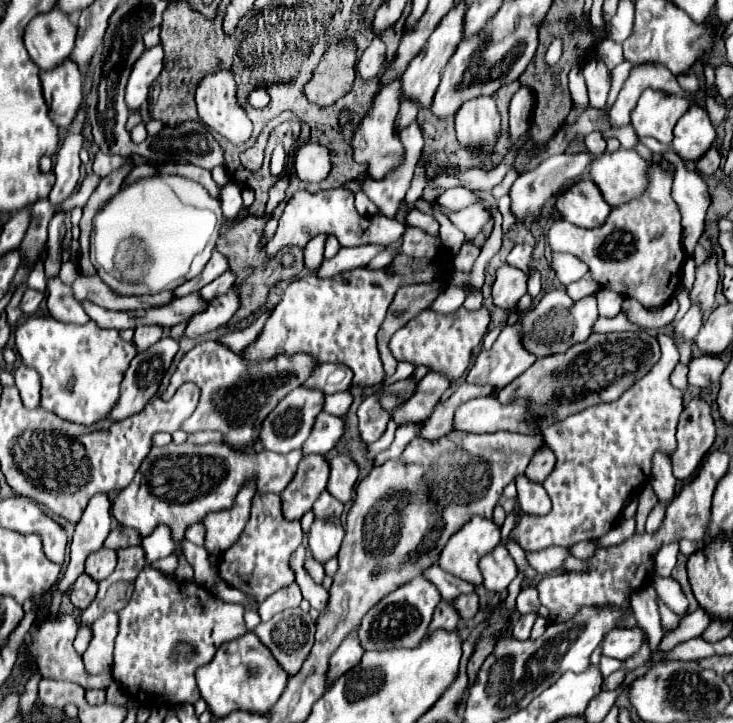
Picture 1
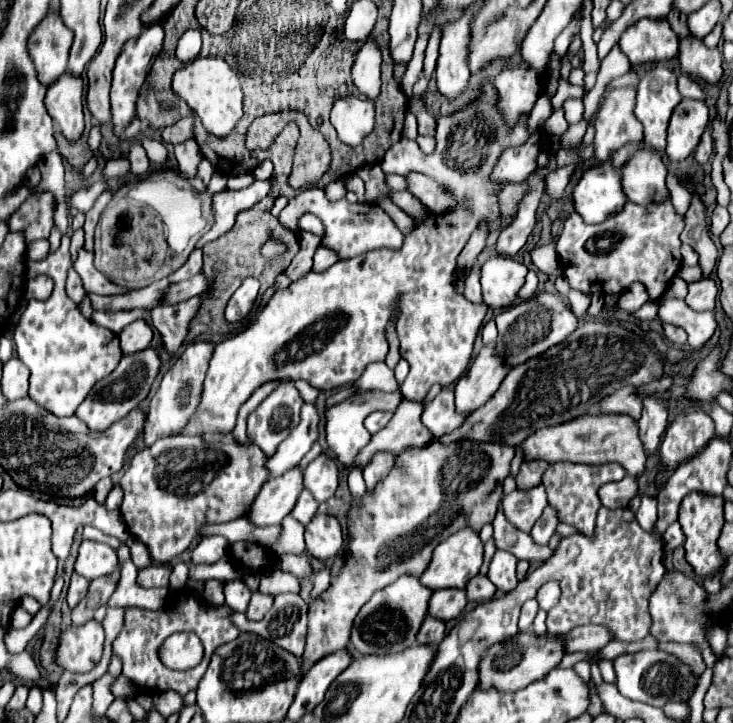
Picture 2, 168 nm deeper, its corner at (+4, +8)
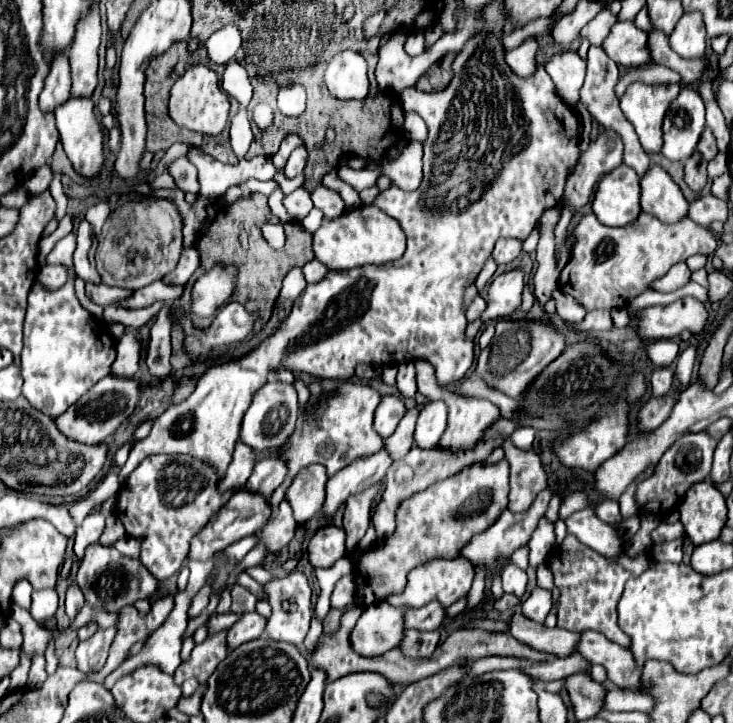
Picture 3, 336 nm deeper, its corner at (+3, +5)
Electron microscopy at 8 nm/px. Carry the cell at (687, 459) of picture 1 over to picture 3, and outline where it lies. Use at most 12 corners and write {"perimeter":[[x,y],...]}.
{"perimeter":[[689,433],[637,485],[641,515],[667,517],[705,481],[717,441]]}

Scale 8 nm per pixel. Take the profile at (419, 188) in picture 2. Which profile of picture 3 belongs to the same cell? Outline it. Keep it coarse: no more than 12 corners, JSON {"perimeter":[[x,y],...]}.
{"perimeter":[[409,141],[393,163],[381,165],[381,173],[405,191],[421,183],[423,143]]}

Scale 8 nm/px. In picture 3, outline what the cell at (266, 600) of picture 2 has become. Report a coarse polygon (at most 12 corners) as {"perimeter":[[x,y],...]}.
{"perimeter":[[255,611],[227,633],[229,651],[261,637],[267,619]]}

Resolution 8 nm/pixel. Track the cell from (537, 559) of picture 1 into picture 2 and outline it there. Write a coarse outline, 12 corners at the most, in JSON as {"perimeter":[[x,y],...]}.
{"perimeter":[[540,484],[504,496],[508,522],[530,532],[548,502]]}

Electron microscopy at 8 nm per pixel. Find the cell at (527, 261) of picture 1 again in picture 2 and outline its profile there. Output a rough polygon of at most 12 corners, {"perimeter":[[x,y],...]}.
{"perimeter":[[544,184],[530,186],[516,220],[498,238],[498,254],[514,256],[534,228]]}

